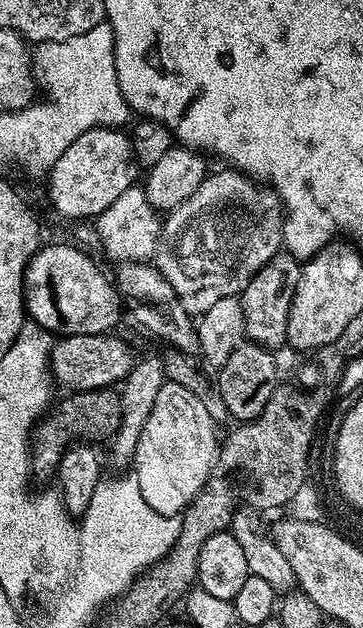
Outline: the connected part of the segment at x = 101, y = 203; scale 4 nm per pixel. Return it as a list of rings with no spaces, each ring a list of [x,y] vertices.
[[[95,128],[86,130],[82,138],[74,138],[70,146],[54,162],[46,177],[48,200],[60,216],[68,220],[91,221],[101,216],[106,206],[111,206],[122,190],[137,183],[136,157],[132,155],[132,141],[127,131],[119,128]]]

